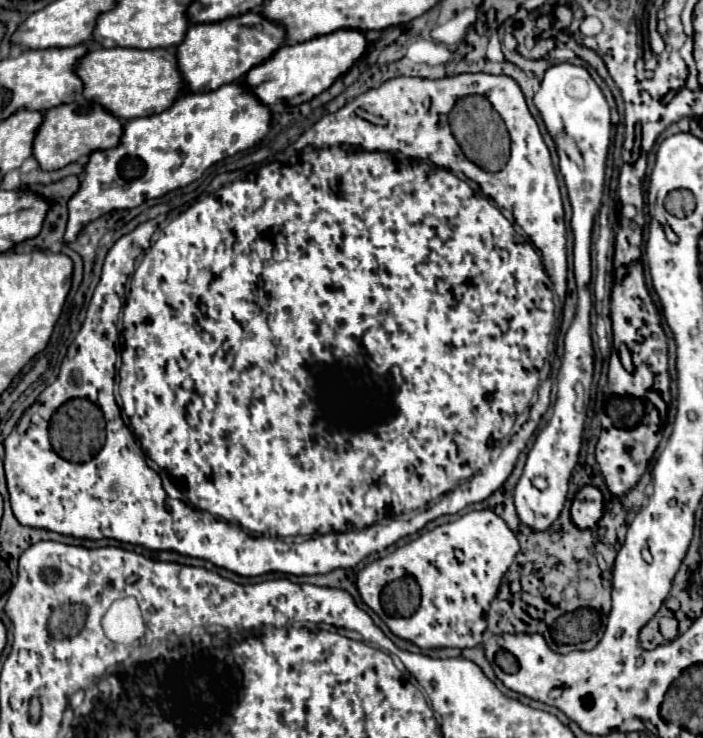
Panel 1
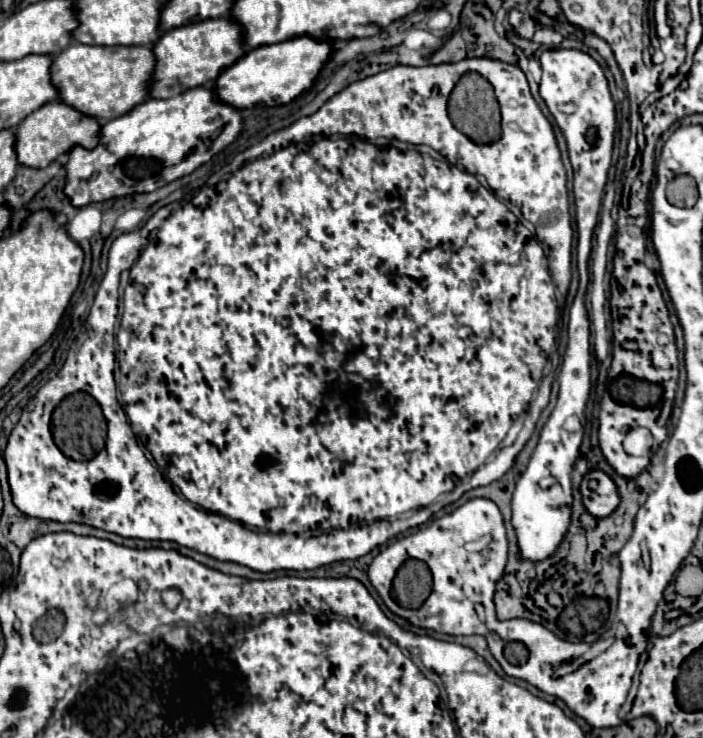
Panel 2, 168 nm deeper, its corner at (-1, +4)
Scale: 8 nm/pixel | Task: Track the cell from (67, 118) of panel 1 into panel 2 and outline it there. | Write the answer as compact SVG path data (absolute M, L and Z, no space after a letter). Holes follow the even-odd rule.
M61 100L43 104L39 110L29 114L15 130L17 134L15 148L17 148L19 164L31 166L31 168L47 168L55 158L59 158L61 154L67 154L75 146L95 148L99 144L99 130L101 130L101 124L97 118L83 114Z

